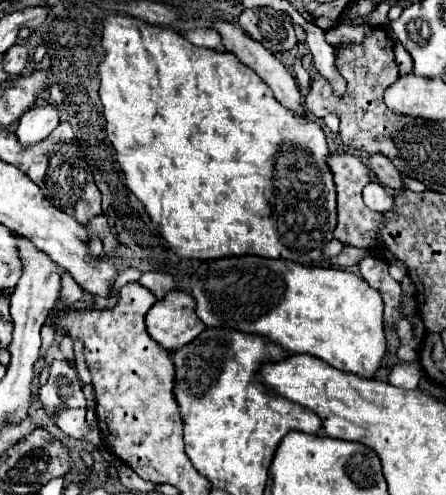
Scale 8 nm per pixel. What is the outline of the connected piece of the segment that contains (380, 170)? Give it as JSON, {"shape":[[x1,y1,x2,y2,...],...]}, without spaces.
{"shape":[[370,155,368,161,370,161,370,169,376,175,376,179,380,181,380,185,392,187,392,189,404,187,402,179,400,179,400,173,390,163,390,159,386,159,386,155]]}

